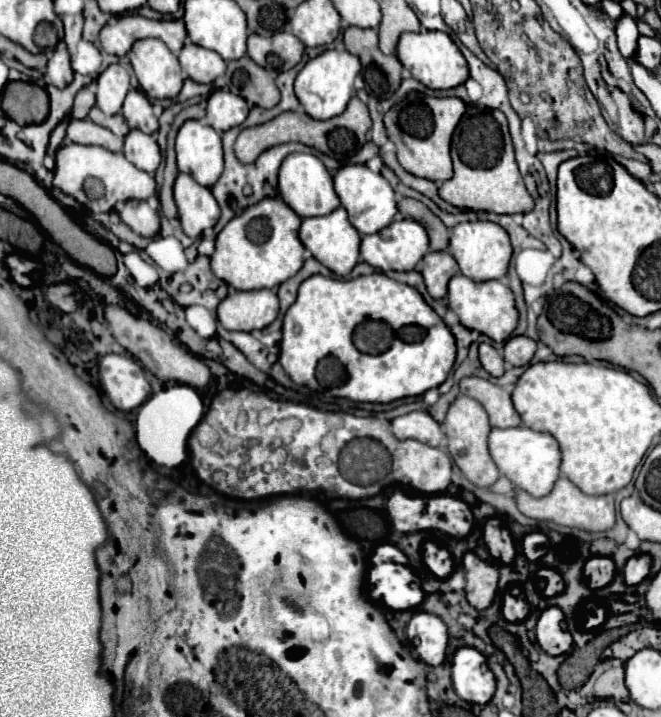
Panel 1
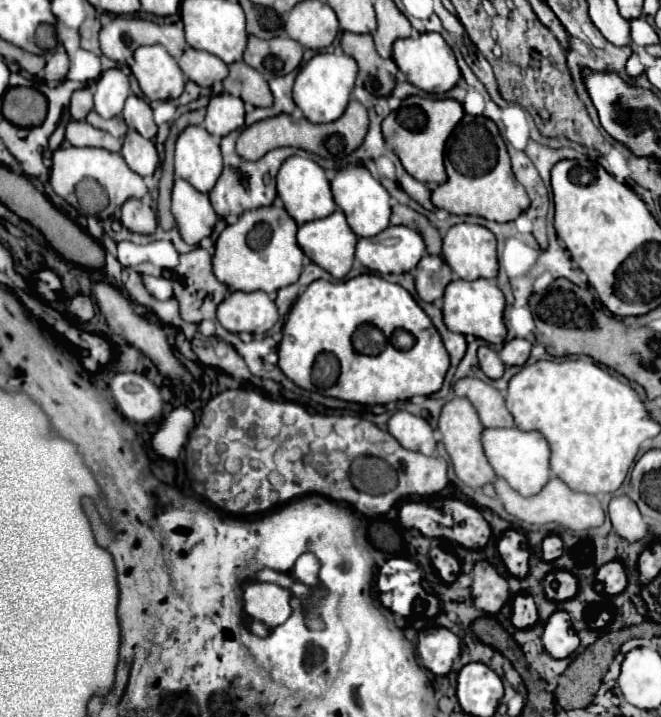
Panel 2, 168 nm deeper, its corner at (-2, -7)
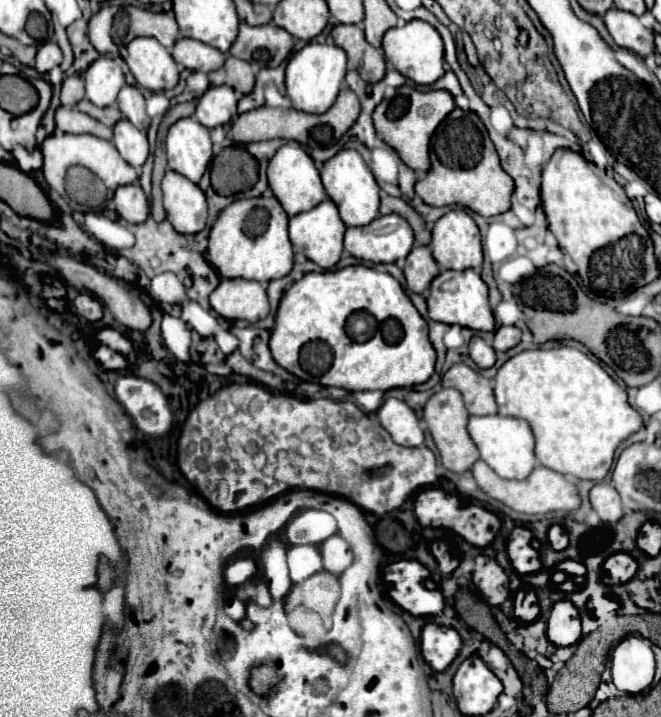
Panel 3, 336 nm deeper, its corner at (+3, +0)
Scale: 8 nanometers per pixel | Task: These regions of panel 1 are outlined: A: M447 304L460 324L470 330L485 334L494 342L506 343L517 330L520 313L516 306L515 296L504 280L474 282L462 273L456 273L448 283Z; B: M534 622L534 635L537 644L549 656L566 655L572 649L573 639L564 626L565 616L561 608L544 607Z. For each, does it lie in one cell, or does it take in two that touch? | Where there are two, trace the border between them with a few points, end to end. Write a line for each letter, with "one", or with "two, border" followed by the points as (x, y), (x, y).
A: one
B: one

